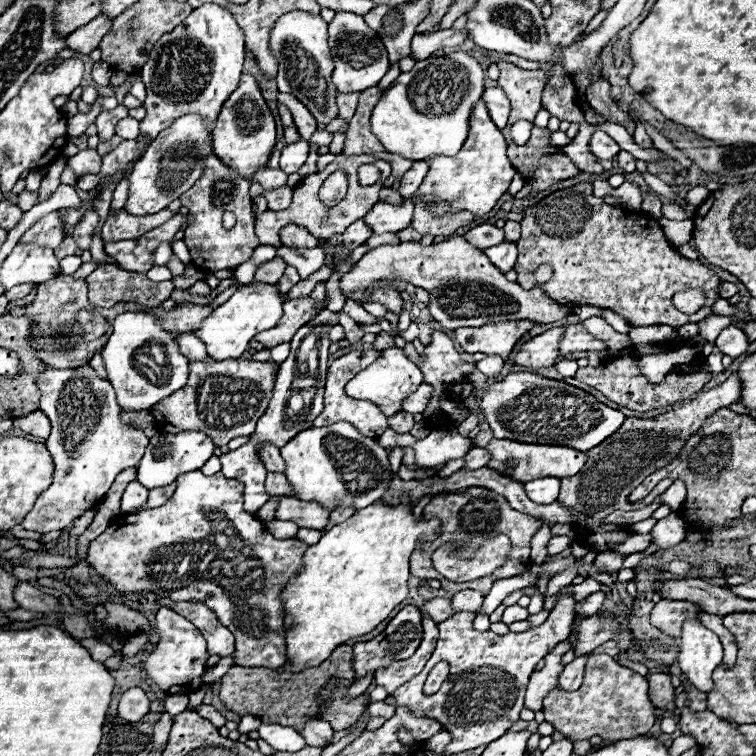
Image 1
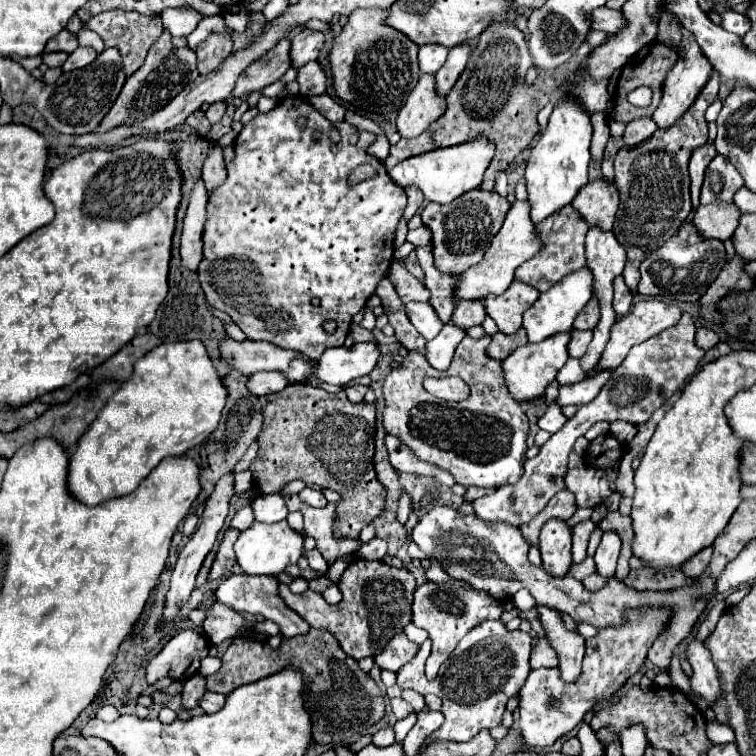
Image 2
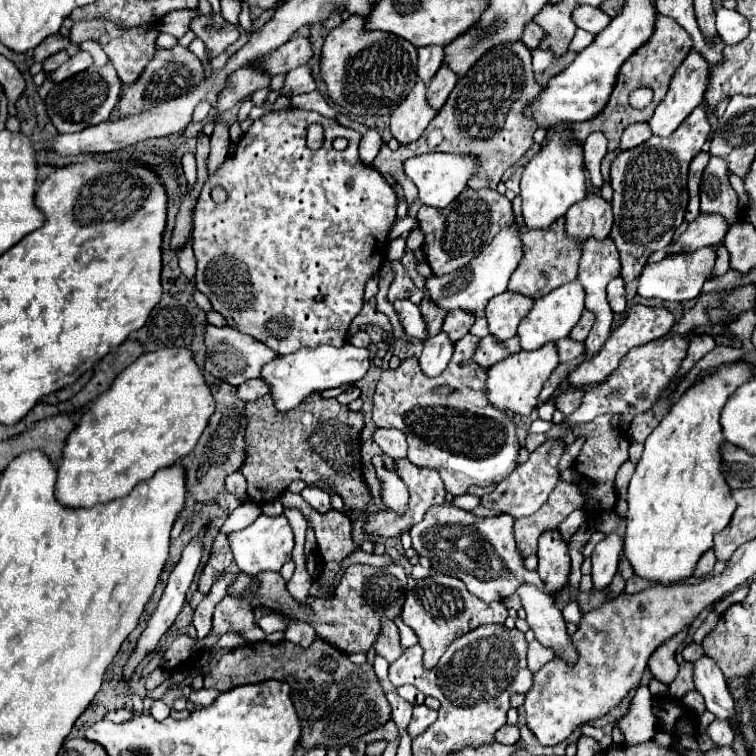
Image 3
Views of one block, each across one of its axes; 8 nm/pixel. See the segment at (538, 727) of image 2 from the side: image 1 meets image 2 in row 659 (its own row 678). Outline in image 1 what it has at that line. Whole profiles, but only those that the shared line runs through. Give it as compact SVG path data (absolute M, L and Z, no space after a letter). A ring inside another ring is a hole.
M592 654L586 662L584 682L576 692L554 688L544 698L544 716L556 730L570 740L588 740L600 736L604 740L620 740L646 734L654 722L654 704L648 696L648 682L642 674L616 664L608 654Z

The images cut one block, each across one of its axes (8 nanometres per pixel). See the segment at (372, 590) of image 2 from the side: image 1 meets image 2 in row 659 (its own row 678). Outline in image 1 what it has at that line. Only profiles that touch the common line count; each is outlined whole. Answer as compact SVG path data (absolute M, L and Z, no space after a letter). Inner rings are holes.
M406 606L402 608L386 626L382 634L368 642L358 642L354 644L354 658L352 658L352 670L356 672L356 680L364 678L368 672L374 672L378 668L388 668L396 660L406 660L410 658L416 648L422 642L422 614L418 612L416 606Z

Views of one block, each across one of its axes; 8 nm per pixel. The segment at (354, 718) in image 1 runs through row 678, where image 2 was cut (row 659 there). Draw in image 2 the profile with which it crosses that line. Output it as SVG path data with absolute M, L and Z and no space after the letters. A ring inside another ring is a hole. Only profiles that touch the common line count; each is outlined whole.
M312 628L304 636L282 638L278 650L268 642L252 636L238 636L222 656L222 666L214 676L206 678L206 690L230 694L238 686L272 676L286 666L296 668L304 676L304 708L312 720L312 738L318 744L344 744L362 734L384 718L386 704L378 684L370 674L362 672L358 662L352 660L328 630Z

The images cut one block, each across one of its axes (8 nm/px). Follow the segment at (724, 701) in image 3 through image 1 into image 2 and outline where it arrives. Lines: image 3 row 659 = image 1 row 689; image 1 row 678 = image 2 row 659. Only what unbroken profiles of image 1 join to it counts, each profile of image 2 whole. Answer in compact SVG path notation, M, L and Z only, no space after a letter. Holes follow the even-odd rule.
M694 640L688 646L686 654L688 654L688 662L692 664L692 670L694 670L694 674L690 678L692 690L698 696L706 698L706 704L710 708L714 708L722 698L722 688L720 688L720 674L712 662L708 648L702 642Z

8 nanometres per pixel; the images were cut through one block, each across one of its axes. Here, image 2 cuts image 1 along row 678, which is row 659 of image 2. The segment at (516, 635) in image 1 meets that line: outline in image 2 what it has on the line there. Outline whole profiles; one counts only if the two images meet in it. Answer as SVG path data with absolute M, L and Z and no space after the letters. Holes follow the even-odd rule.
M486 620L472 628L460 644L454 648L452 656L440 666L440 676L428 680L424 676L424 662L430 654L430 642L418 646L416 656L396 672L396 682L401 689L411 689L420 694L436 694L442 700L444 724L420 746L418 754L424 754L426 748L434 742L468 742L480 730L500 726L506 702L510 696L516 696L524 686L524 680L530 672L530 650L532 638L522 630L510 632L500 620Z

